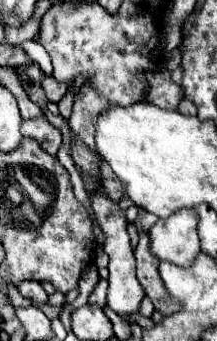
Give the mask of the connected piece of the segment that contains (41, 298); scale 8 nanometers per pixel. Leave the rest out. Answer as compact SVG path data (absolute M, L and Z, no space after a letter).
M23 281L23 283L19 285L19 291L21 291L21 295L33 299L33 305L35 305L35 307L41 307L41 305L47 303L47 299L49 299L49 295L45 293L45 289L43 289L41 283L37 283L37 281Z

